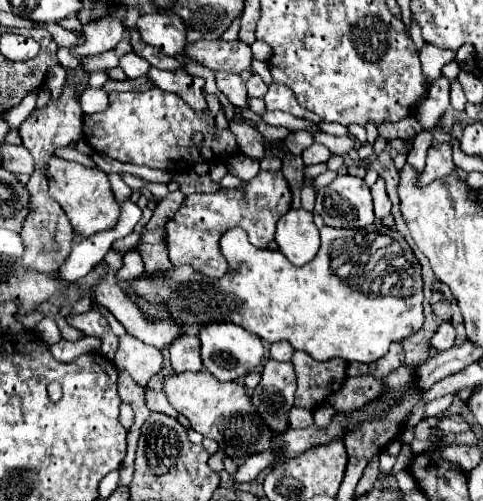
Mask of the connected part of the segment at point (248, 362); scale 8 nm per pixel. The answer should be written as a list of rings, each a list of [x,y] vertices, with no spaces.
[[[211,323],[201,327],[201,359],[205,369],[219,381],[237,381],[253,371],[263,359],[263,343],[257,335],[251,335],[235,323]]]

